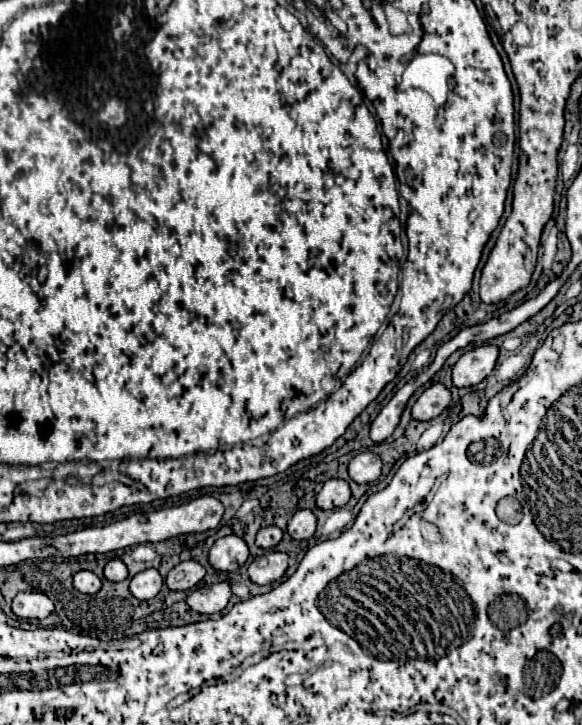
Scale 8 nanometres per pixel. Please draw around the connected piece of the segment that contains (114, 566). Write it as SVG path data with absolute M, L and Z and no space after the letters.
M111 559L105 565L105 579L109 579L109 581L123 581L123 579L127 579L125 563L121 559Z

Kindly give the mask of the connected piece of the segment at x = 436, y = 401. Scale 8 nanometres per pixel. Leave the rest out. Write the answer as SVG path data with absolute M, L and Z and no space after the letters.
M433 383L415 401L411 413L419 421L429 421L429 419L441 415L449 403L451 403L451 391L443 383Z

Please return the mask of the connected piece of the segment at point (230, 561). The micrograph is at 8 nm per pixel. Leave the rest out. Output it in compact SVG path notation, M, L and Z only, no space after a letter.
M227 535L217 539L209 551L209 563L217 571L235 571L247 561L247 557L249 557L249 547L237 535Z

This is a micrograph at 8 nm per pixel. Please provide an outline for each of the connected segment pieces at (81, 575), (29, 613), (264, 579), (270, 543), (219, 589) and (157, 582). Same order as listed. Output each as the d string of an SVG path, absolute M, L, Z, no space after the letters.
M79 571L75 573L73 577L73 585L75 589L79 589L81 593L87 593L87 595L95 595L99 589L101 589L101 579L91 573L91 571Z
M19 593L13 599L13 613L23 619L45 619L53 609L53 601L43 593Z
M267 551L265 555L253 559L249 565L249 579L257 585L267 585L273 581L279 581L287 569L289 555L281 551Z
M277 525L263 527L255 537L255 545L261 549L273 549L281 541L281 537L283 537L283 531Z
M227 581L213 583L213 585L201 585L193 589L187 597L187 605L197 613L219 613L225 609L231 597L231 585Z
M151 567L151 569L145 569L145 571L137 573L131 579L129 589L137 599L145 601L145 599L153 599L161 591L161 585L163 585L163 577L159 575L157 569Z

